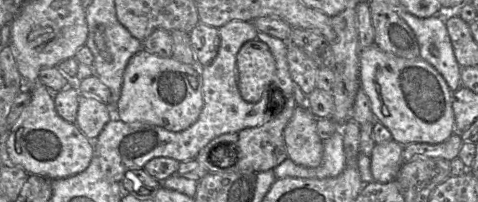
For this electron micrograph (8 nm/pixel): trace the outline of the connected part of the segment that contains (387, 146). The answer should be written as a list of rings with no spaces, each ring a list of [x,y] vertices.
[[[393,139],[375,144],[370,155],[373,180],[378,183],[394,181],[403,164],[403,146]]]

